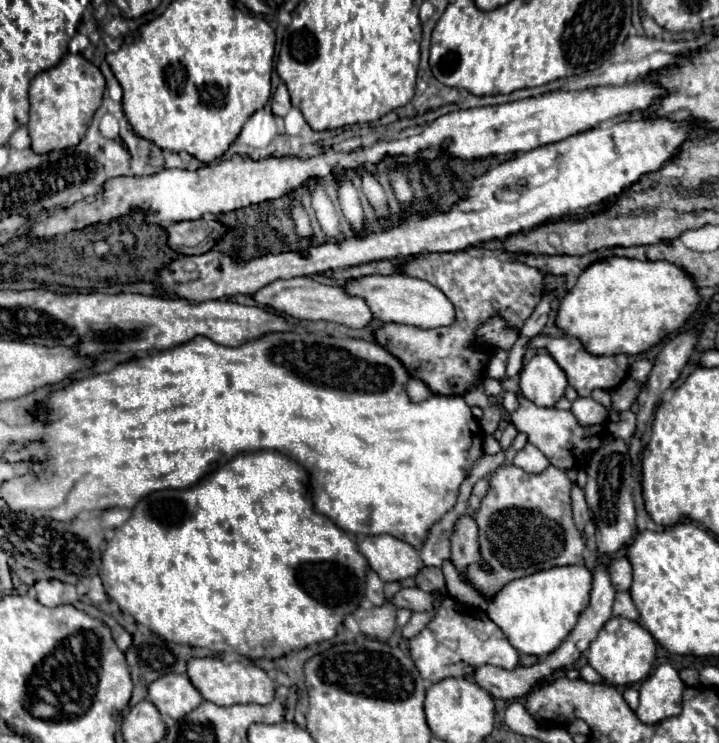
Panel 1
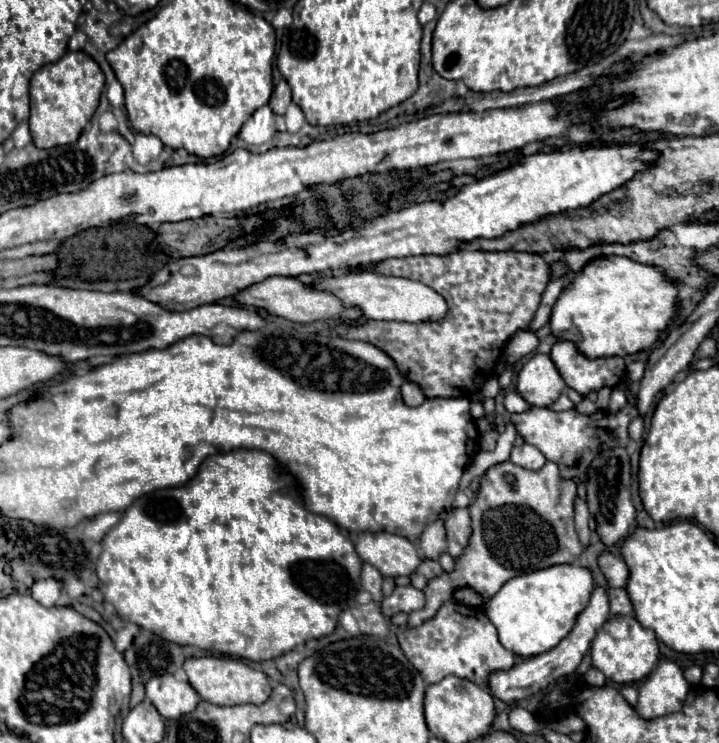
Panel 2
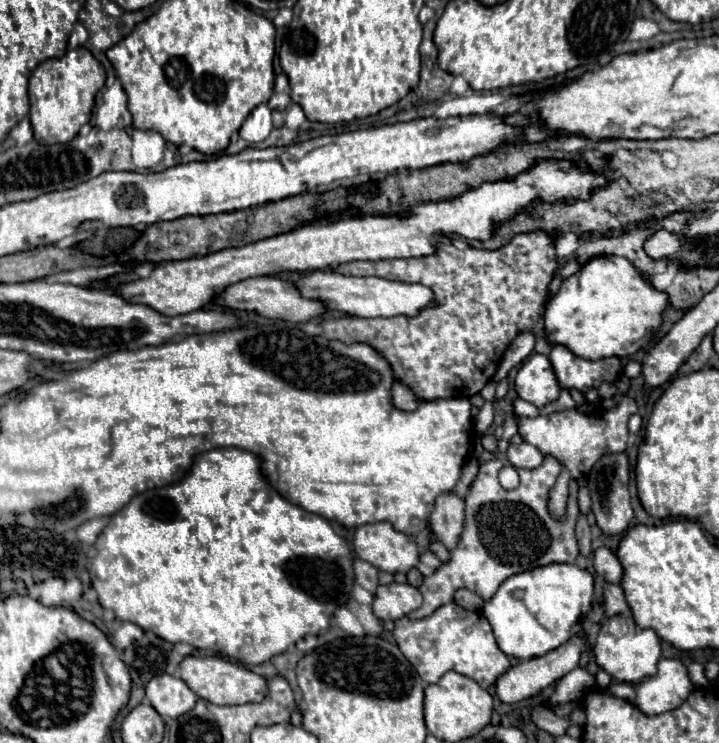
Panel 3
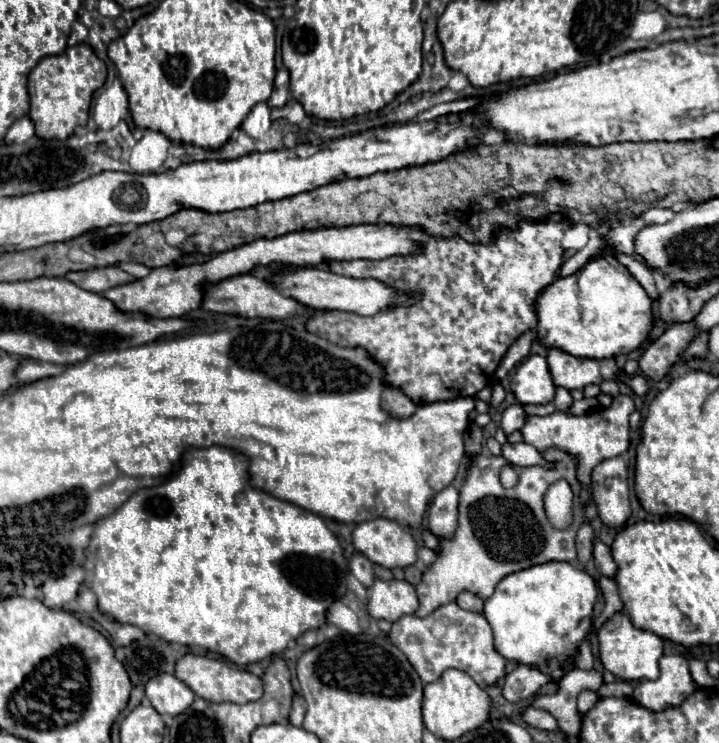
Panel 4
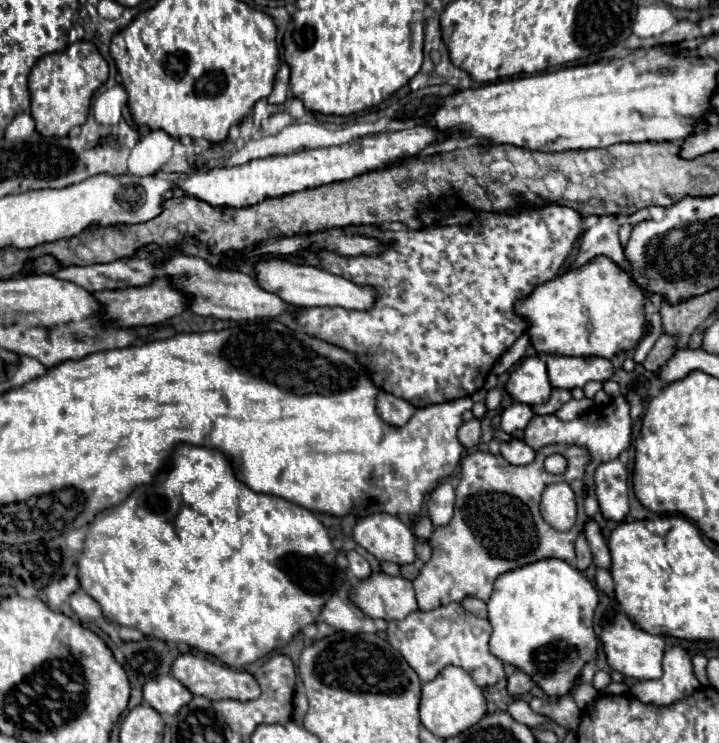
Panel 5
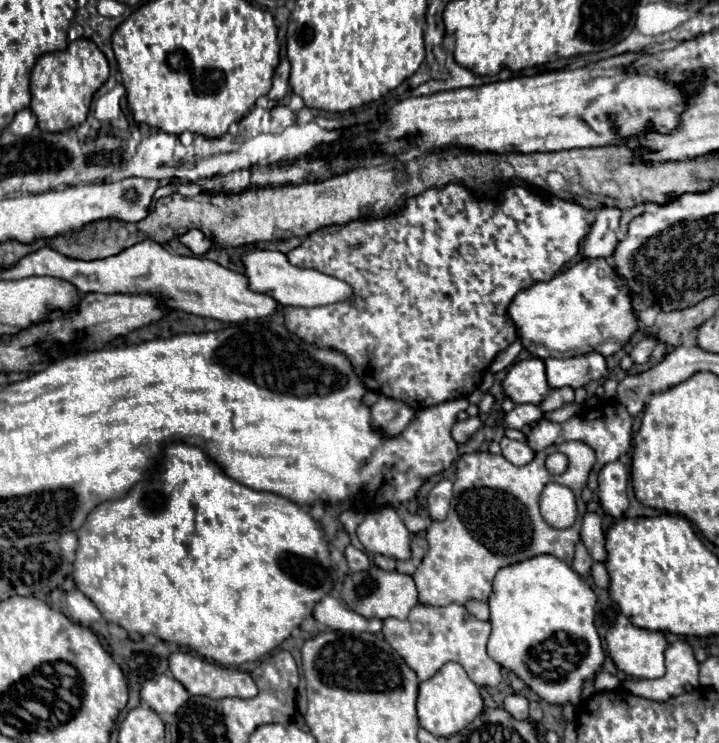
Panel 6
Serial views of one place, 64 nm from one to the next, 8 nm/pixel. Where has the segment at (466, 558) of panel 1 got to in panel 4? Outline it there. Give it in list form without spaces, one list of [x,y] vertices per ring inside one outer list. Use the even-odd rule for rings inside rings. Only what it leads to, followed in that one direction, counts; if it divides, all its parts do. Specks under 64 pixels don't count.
[[[454,486],[444,488],[436,494],[430,510],[428,510],[428,528],[430,532],[440,538],[452,538],[458,526],[458,492]]]

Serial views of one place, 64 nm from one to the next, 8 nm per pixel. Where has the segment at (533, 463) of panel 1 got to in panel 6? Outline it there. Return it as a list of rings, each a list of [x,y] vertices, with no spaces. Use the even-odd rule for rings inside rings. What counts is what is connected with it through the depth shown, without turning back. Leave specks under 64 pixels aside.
[[[502,438],[500,446],[502,446],[502,456],[508,462],[512,462],[514,466],[524,466],[534,458],[534,452],[528,448],[526,442],[516,442],[516,440]]]

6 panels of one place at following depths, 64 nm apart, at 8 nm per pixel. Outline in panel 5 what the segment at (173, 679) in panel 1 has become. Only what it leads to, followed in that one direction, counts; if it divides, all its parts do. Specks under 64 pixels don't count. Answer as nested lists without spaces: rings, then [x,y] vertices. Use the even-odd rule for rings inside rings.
[[[162,674],[144,684],[144,700],[160,714],[176,714],[192,700],[192,692],[172,674]]]

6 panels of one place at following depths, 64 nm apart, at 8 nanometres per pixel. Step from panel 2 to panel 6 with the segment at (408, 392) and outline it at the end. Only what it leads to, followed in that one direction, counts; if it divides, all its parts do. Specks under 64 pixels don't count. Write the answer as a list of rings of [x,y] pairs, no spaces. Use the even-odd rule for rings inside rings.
[[[388,396],[378,398],[378,402],[372,406],[372,420],[376,428],[382,428],[386,436],[398,436],[408,422],[414,418],[414,410],[398,400],[392,400]]]

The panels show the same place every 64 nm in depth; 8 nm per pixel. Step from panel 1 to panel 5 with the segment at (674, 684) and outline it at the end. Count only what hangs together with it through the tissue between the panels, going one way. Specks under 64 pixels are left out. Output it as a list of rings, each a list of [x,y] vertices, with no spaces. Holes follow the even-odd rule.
[[[674,646],[664,652],[662,670],[664,674],[658,680],[640,680],[632,684],[630,694],[644,704],[668,706],[700,688],[700,682],[696,680],[692,670],[690,656],[680,646]]]

